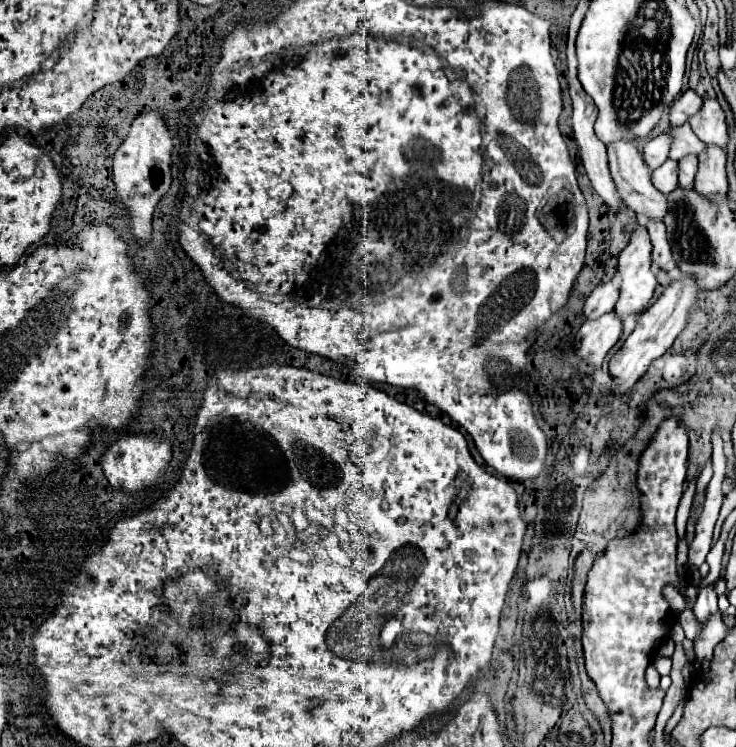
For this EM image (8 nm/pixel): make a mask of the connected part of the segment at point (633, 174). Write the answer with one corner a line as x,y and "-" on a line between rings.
617,141
617,143
609,143
607,145
607,157
609,157
609,171
611,171
611,179
615,181
615,187
621,195
621,199
625,201
625,205
629,209
635,209
637,215
647,217
647,219
663,219
667,213
667,199
661,191
657,191
651,185
651,169
645,165
645,161
641,159
641,153
637,151
637,147
629,141

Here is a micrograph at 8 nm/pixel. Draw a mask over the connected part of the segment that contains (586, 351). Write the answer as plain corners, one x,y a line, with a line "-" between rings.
613,311
595,321
585,321
579,329
575,355
581,357
585,363
593,365
595,369
599,369
609,349
619,341
621,333
623,323
617,319

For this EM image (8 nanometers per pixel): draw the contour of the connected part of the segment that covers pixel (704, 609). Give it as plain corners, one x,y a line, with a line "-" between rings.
707,585
707,587
699,589
699,597
697,597
697,603
693,607
693,613
697,615
701,625
705,625
709,615
713,615
715,611
719,611
717,609
717,593
715,593
713,585

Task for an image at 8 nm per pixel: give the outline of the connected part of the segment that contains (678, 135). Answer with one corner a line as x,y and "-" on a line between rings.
683,123
681,127
669,127
667,133
671,135
673,143
671,143
671,149
669,149
669,159
675,159
679,161
681,157
693,153
693,155
699,155
703,151
703,143
697,139
697,135
691,131
689,123

